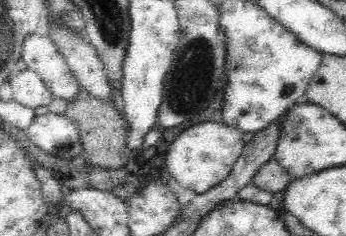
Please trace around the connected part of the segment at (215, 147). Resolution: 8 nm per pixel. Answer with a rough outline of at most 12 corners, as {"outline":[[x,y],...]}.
{"outline":[[200,122],[167,148],[166,174],[197,195],[220,185],[243,132]]}

